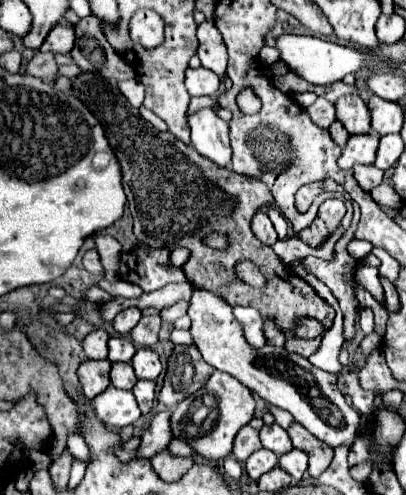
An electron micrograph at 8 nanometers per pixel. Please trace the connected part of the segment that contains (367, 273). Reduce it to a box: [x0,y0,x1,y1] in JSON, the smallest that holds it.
[357,266,383,300]

